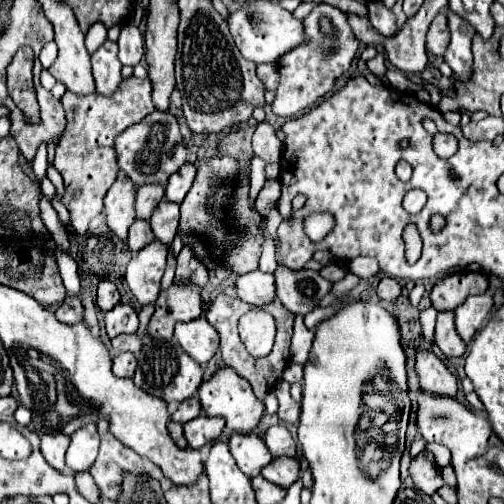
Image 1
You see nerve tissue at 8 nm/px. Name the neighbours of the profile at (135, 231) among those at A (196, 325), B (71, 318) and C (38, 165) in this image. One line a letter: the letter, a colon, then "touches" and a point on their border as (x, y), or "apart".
A: apart
B: apart
C: apart

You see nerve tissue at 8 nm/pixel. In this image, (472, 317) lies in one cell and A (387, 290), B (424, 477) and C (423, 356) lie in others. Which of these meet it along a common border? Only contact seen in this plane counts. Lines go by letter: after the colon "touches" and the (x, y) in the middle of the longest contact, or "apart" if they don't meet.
A: apart
B: apart
C: apart

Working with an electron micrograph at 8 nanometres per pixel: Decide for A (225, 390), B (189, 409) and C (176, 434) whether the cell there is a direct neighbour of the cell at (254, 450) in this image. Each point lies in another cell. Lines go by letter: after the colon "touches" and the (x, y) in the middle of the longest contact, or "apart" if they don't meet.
A: touches (240, 432)
B: apart
C: apart

